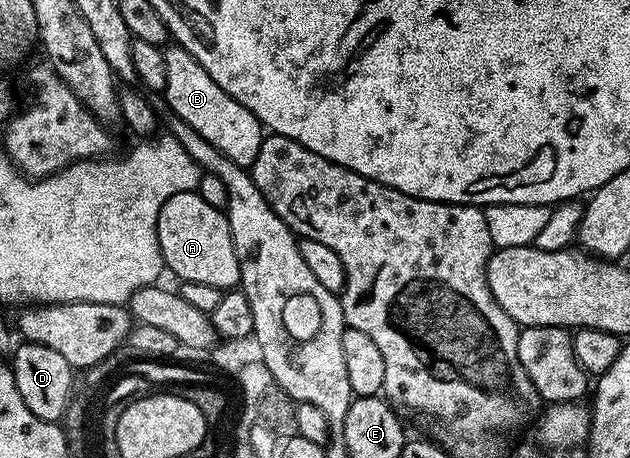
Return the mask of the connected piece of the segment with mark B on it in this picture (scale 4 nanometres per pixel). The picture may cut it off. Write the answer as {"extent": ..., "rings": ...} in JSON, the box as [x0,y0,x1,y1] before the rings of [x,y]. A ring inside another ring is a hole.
{"extent":[163,46,266,169],"rings":[[[168,46],[164,48],[166,58],[166,86],[164,87],[163,99],[168,99],[171,115],[182,118],[206,142],[210,142],[226,158],[234,158],[238,166],[251,169],[254,158],[258,158],[258,150],[262,146],[266,135],[265,129],[260,123],[260,119],[246,106],[242,106],[214,78],[210,78],[208,71],[203,68],[184,48],[179,46]]]}

